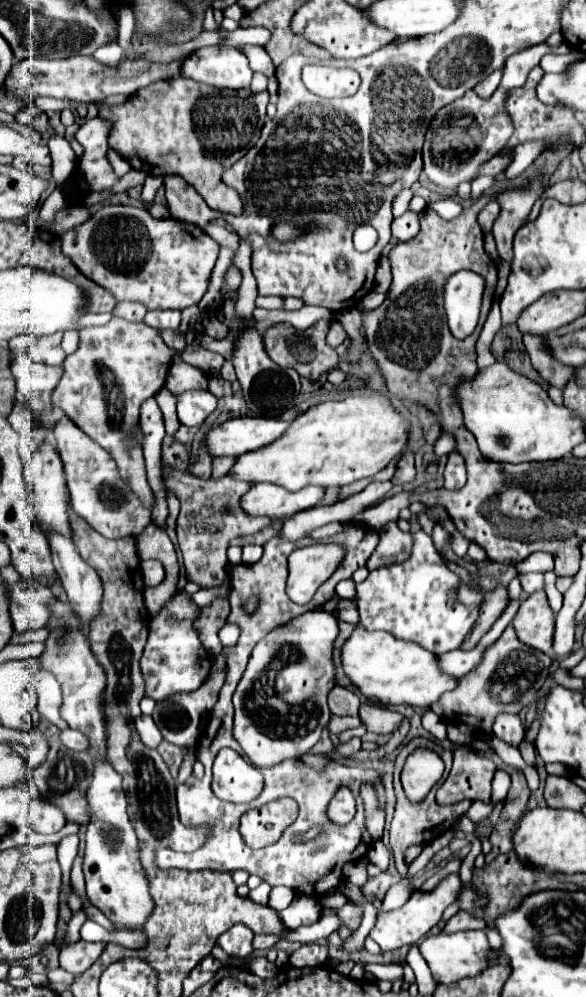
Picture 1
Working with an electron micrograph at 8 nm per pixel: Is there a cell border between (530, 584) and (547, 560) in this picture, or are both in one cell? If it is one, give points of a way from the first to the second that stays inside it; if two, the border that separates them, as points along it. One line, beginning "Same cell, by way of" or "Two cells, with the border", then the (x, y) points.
Two cells, with the border (520, 574), (532, 572), (539, 572), (544, 574)

